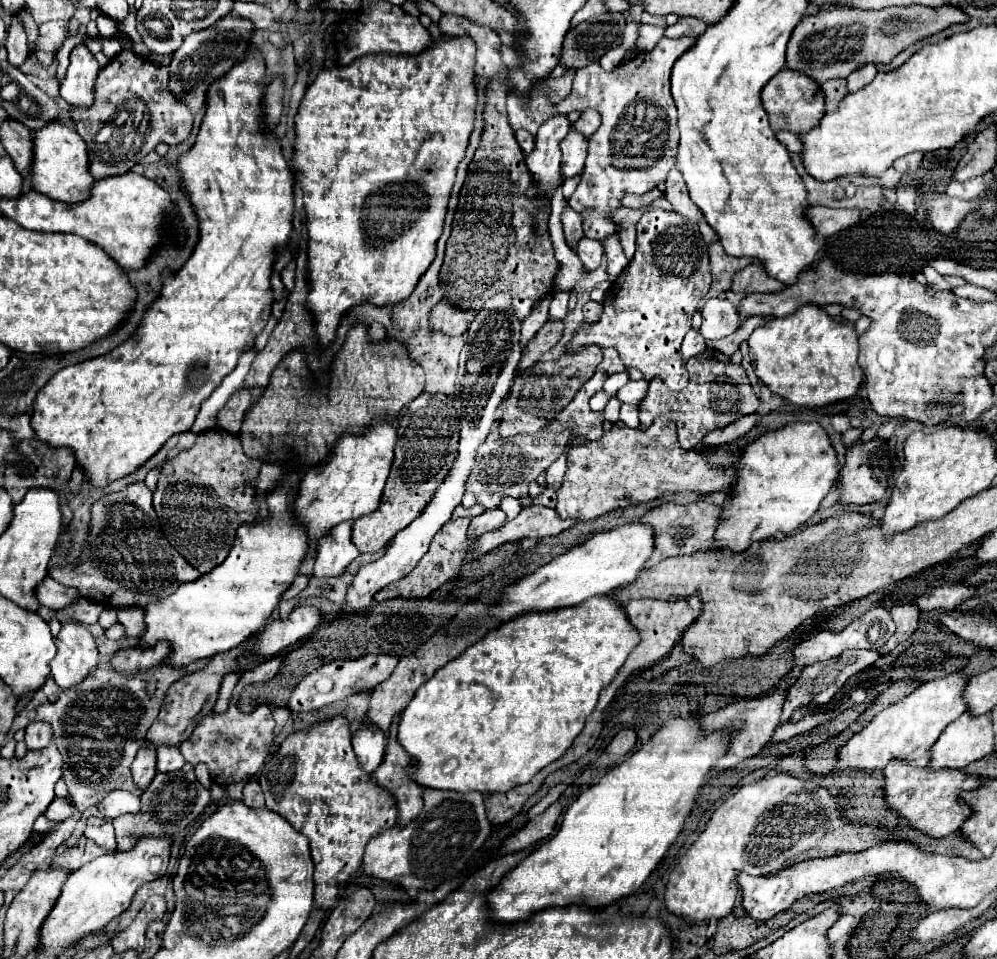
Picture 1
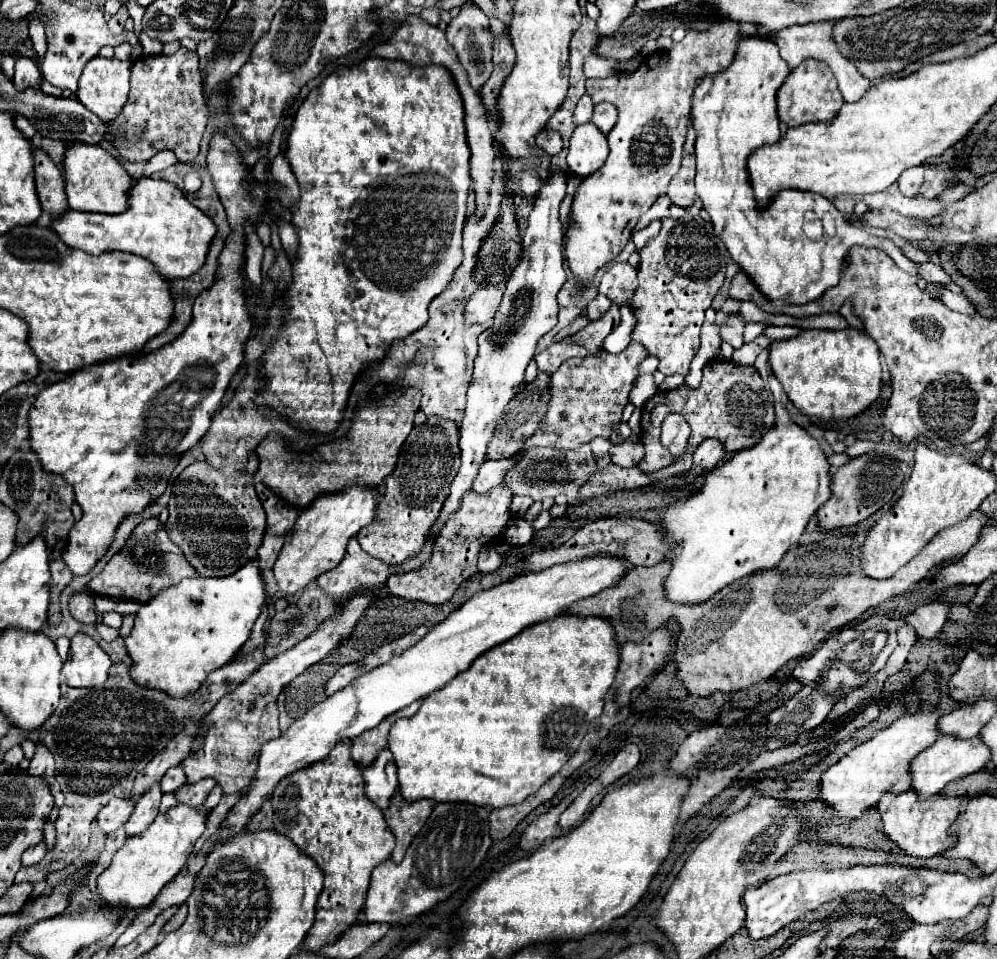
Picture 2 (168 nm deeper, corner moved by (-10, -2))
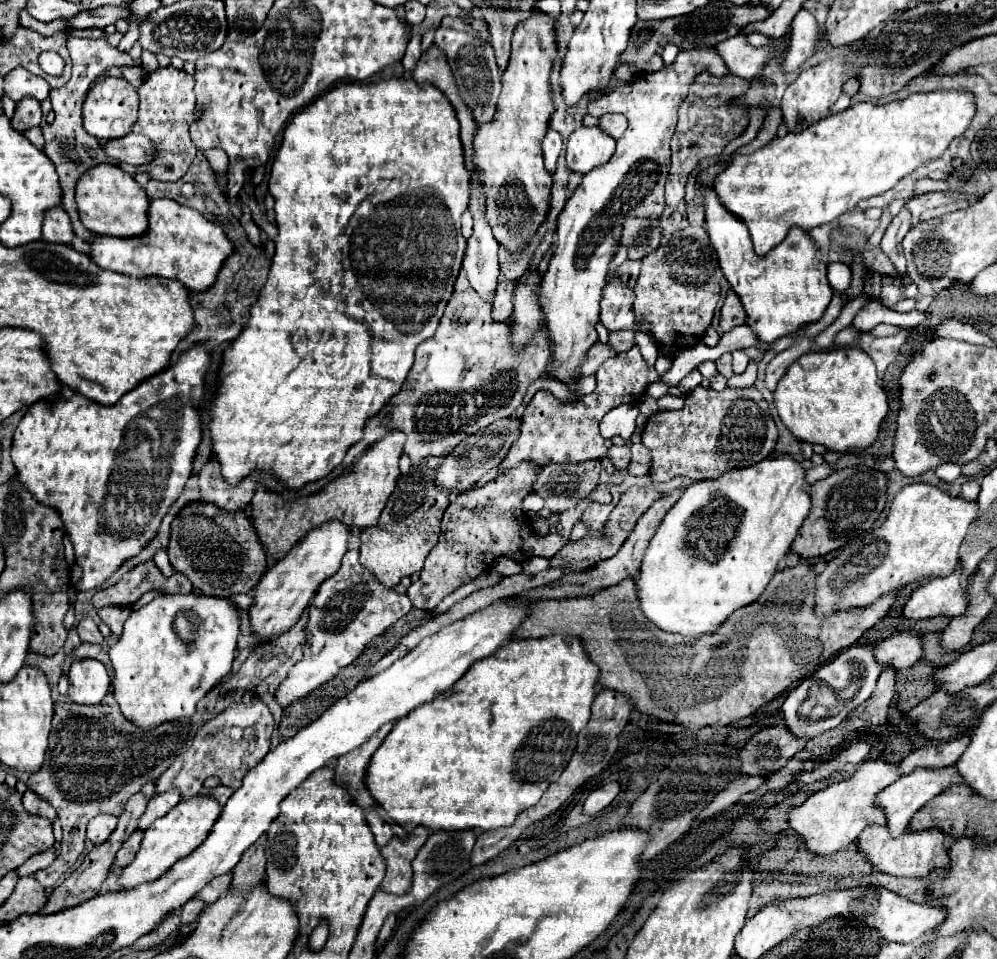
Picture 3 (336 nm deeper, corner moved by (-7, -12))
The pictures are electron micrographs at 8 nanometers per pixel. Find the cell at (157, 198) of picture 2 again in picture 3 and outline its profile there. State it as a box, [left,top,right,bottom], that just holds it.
[88,198,232,292]

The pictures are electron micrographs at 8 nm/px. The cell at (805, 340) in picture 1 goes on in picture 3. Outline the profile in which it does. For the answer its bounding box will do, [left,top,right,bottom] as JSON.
[774,346,888,452]

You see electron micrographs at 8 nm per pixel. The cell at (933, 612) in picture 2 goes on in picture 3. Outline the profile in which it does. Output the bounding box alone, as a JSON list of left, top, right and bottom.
[876,632,922,670]

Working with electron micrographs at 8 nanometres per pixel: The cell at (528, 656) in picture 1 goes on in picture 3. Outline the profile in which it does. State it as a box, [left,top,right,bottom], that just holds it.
[368,636,600,832]

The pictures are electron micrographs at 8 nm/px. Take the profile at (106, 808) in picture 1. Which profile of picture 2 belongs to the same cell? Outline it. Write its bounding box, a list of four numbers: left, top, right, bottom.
[97,798,133,834]

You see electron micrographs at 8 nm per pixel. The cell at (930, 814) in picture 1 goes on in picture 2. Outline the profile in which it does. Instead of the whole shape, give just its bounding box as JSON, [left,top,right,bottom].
[877,790,963,858]

